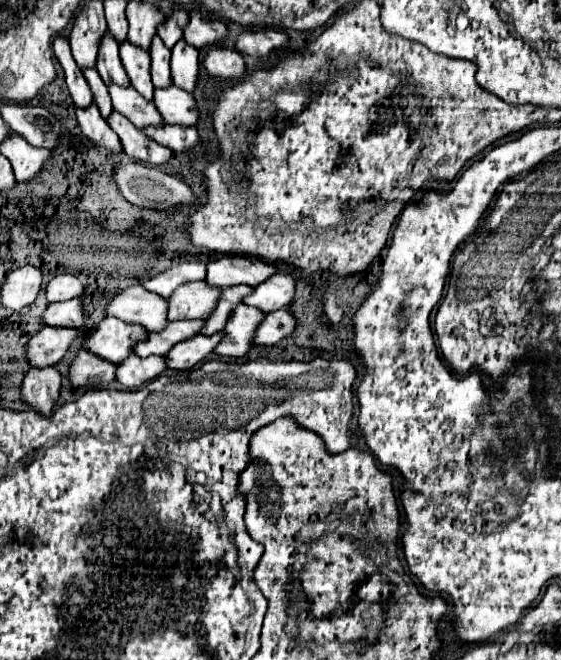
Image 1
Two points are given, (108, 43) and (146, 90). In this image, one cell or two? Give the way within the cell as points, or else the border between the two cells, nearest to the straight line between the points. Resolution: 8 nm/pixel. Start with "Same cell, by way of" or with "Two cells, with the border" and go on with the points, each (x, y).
Two cells, with the border (120, 44), (120, 47), (118, 48), (118, 54), (120, 54), (121, 63), (125, 68), (126, 74), (129, 76), (130, 86)

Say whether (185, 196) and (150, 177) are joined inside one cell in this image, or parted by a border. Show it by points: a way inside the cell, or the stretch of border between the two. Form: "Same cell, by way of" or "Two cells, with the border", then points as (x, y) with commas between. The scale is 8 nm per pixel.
Same cell, by way of (168, 183)

